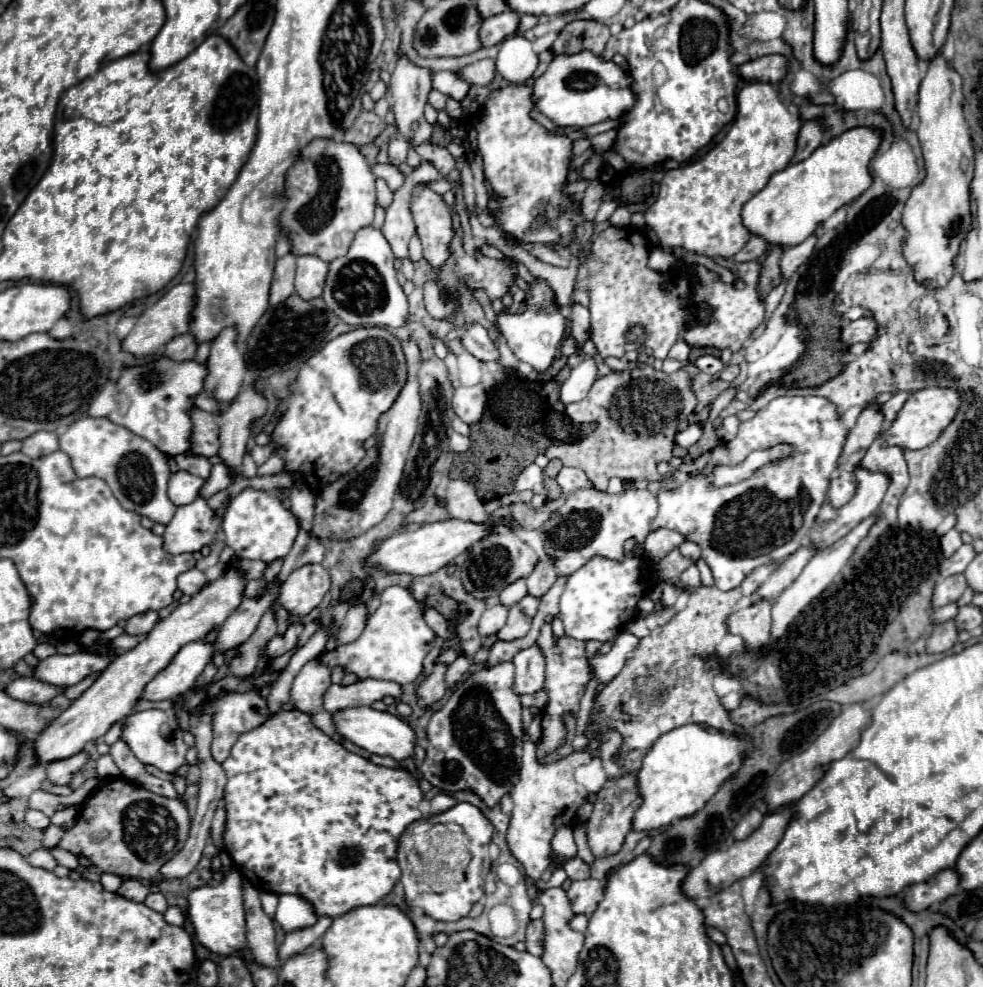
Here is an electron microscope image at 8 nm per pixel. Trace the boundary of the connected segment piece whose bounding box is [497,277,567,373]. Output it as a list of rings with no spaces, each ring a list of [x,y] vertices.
[[[535,277],[535,281],[529,283],[529,295],[525,299],[523,313],[497,313],[497,331],[507,339],[507,345],[517,355],[517,359],[529,361],[539,373],[543,373],[551,365],[551,361],[555,359],[555,351],[559,349],[565,337],[567,321],[561,313],[559,303],[555,301],[553,289],[547,285],[545,279]]]

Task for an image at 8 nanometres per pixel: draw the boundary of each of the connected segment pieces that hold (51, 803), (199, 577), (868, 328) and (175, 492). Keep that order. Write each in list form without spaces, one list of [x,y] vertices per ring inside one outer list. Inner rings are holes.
[[[35,791],[35,793],[29,797],[29,809],[39,809],[39,811],[43,811],[47,817],[53,817],[53,813],[57,811],[57,807],[59,807],[61,803],[67,803],[65,797],[59,797],[59,795],[47,793],[47,791]]]
[[[189,569],[183,575],[179,575],[179,589],[185,595],[195,595],[205,587],[205,575],[199,569]]]
[[[857,319],[857,321],[849,321],[849,323],[843,323],[841,327],[841,333],[839,333],[839,339],[847,345],[853,345],[853,343],[867,343],[869,339],[873,339],[877,335],[877,325],[871,321],[871,319]]]
[[[175,471],[171,473],[171,479],[167,483],[167,493],[175,505],[187,505],[197,499],[201,485],[203,485],[201,477],[191,475],[187,471]]]

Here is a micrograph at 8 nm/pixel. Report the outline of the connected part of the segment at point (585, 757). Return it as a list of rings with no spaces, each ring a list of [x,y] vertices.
[[[527,735],[523,737],[523,743],[523,767],[519,783],[511,791],[513,811],[507,829],[507,845],[511,855],[523,865],[525,875],[539,881],[551,861],[551,837],[561,825],[571,825],[577,809],[587,801],[587,789],[575,781],[573,771],[593,757],[589,753],[571,753],[553,763],[539,763],[535,759],[535,743],[531,743]]]

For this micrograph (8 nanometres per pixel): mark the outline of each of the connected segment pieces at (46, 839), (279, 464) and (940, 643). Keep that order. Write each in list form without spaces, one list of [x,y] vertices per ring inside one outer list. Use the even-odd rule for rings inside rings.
[[[49,825],[47,829],[45,829],[45,833],[43,833],[43,849],[53,849],[53,847],[57,847],[57,843],[59,843],[59,839],[63,837],[63,829],[61,827],[55,827],[55,825]]]
[[[273,453],[265,465],[257,467],[257,477],[261,477],[261,475],[269,475],[269,473],[281,473],[281,469],[283,469],[283,459],[277,457],[277,455]]]
[[[953,619],[933,627],[931,635],[925,641],[925,653],[945,653],[945,651],[953,649],[957,635],[959,635],[959,631],[957,631]]]

